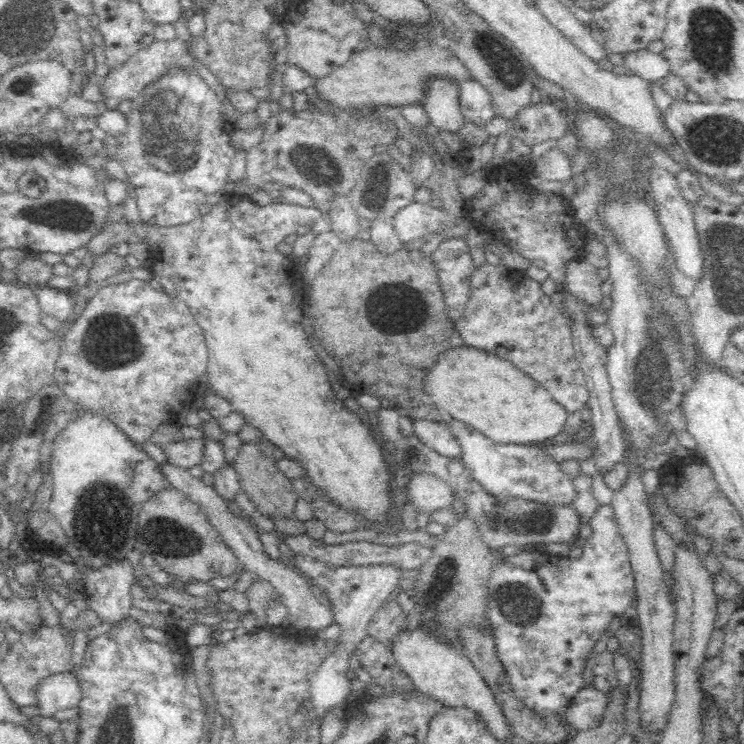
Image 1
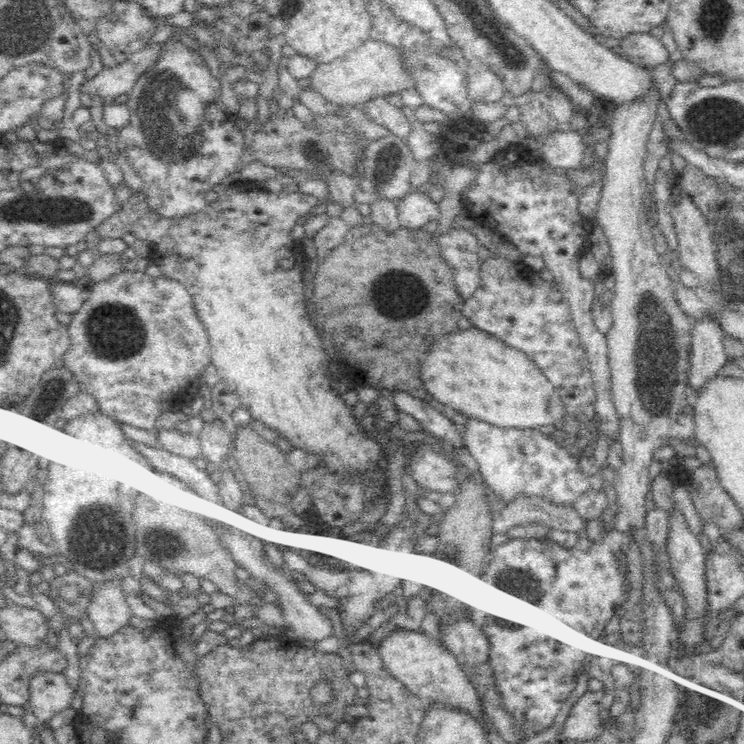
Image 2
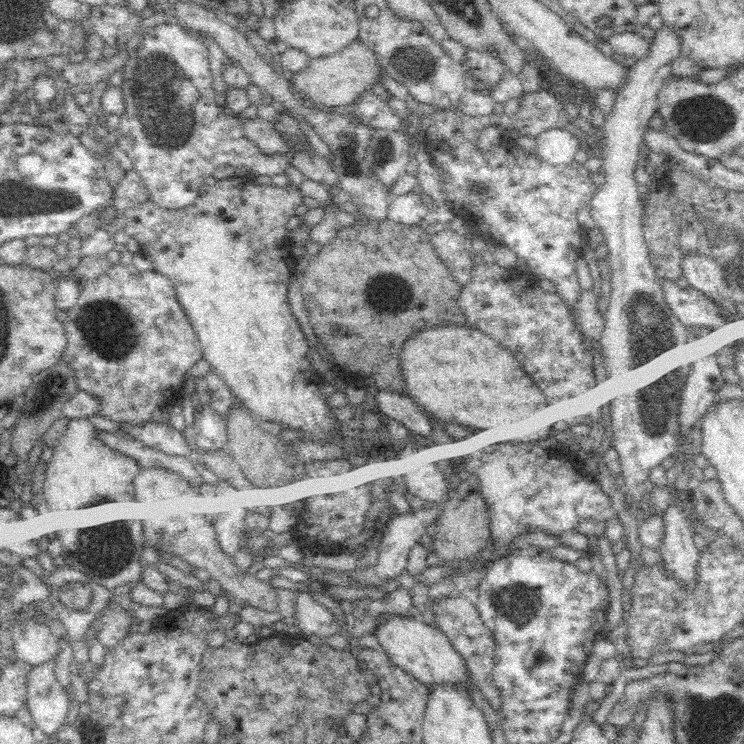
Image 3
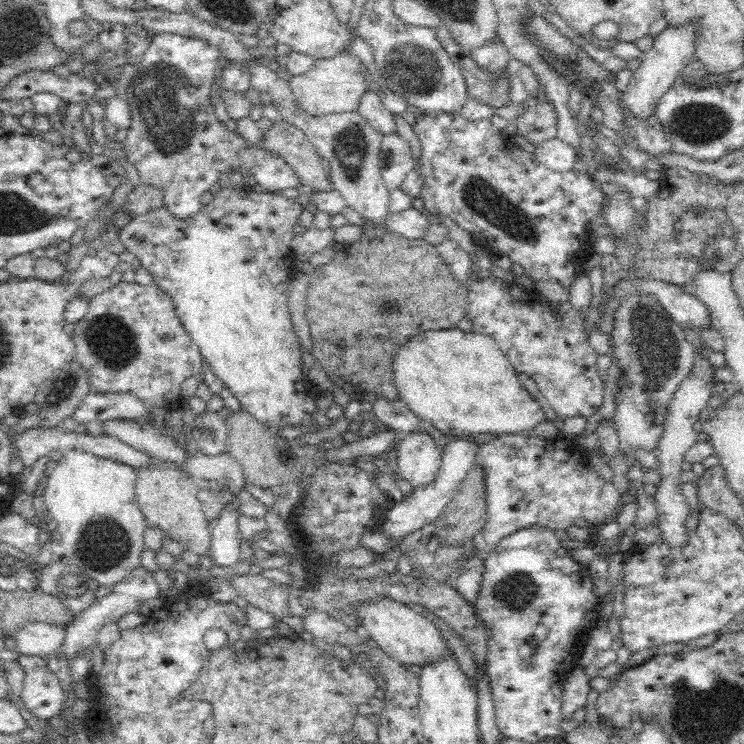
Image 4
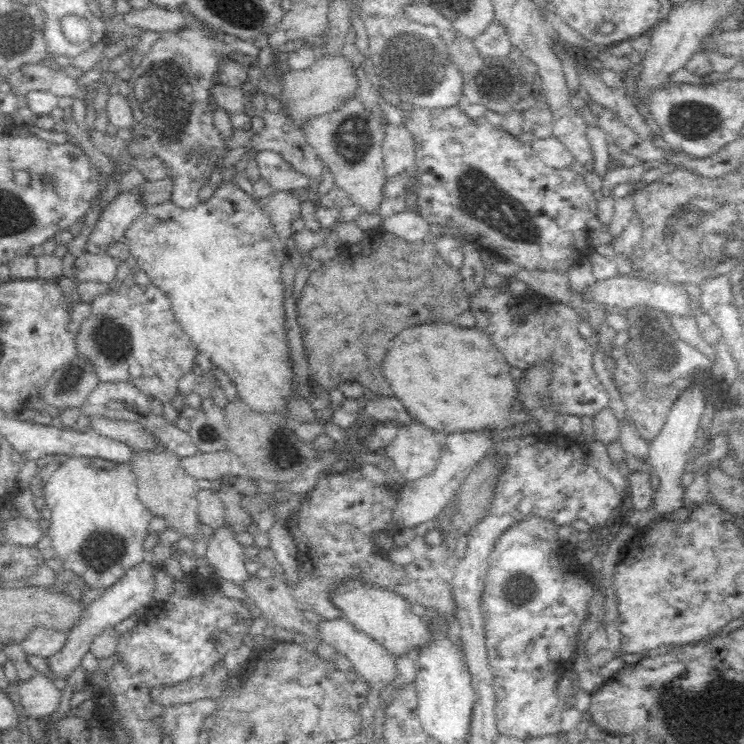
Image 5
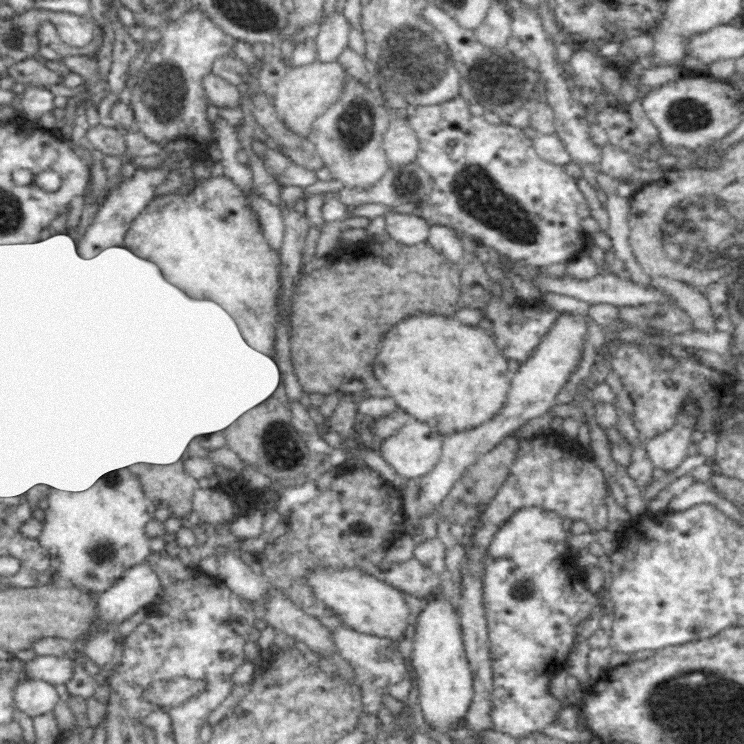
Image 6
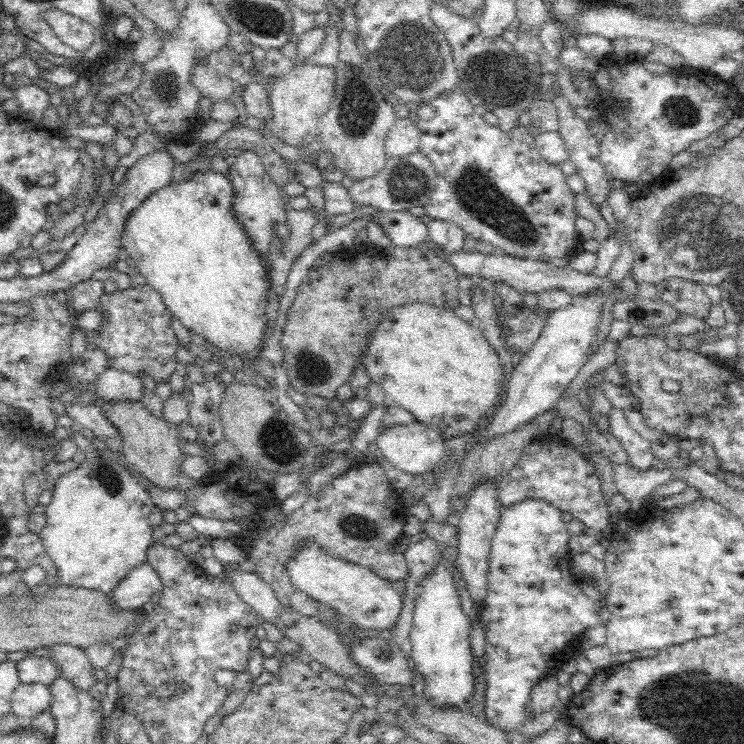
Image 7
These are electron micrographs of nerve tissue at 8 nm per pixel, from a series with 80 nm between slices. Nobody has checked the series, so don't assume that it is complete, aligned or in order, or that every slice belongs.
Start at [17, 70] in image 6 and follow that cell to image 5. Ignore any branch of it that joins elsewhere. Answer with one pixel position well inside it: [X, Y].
[34, 78]

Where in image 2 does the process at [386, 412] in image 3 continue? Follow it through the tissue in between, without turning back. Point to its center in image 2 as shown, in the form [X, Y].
[437, 423]

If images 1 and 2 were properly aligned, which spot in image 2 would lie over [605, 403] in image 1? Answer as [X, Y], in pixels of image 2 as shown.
[609, 394]

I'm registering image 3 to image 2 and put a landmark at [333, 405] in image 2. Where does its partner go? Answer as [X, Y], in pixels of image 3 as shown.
[326, 402]

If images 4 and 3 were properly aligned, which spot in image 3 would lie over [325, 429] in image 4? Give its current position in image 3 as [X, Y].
[322, 419]

